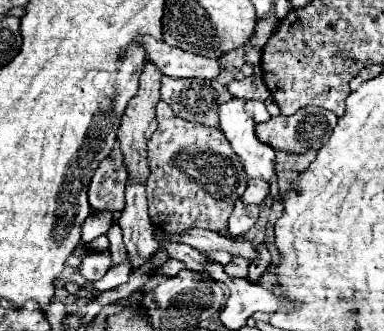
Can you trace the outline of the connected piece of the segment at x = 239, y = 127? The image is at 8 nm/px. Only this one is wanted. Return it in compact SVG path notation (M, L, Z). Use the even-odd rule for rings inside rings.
M229 99L219 107L219 129L229 139L233 151L243 161L249 179L269 181L275 175L273 159L275 151L269 145L263 145L255 137L255 121L243 109L245 99Z

